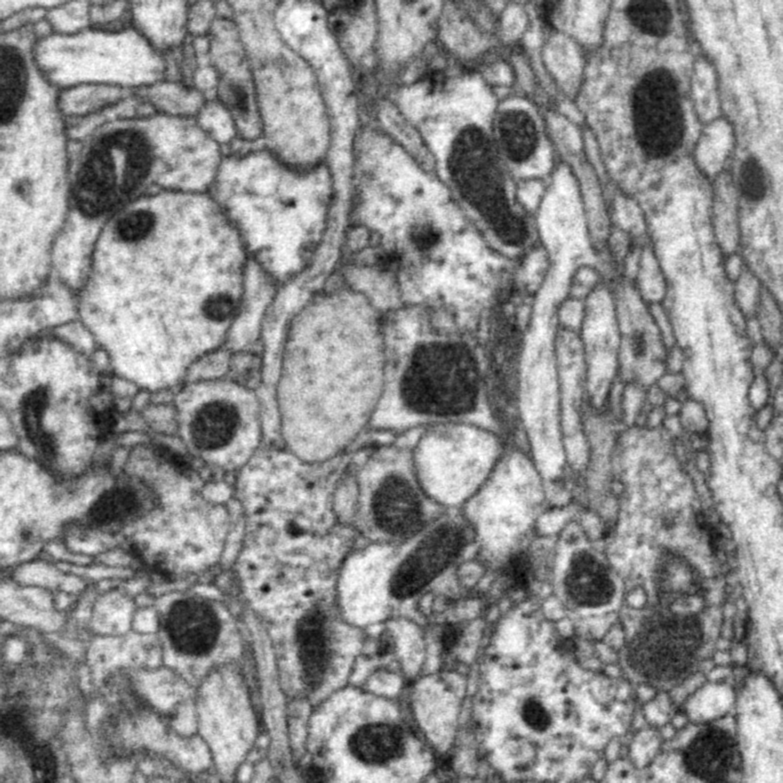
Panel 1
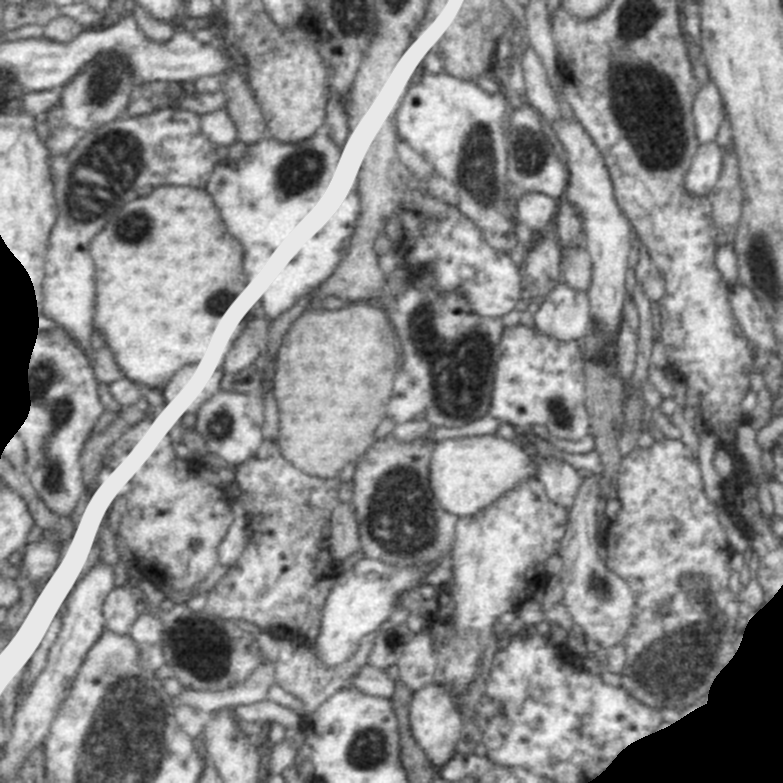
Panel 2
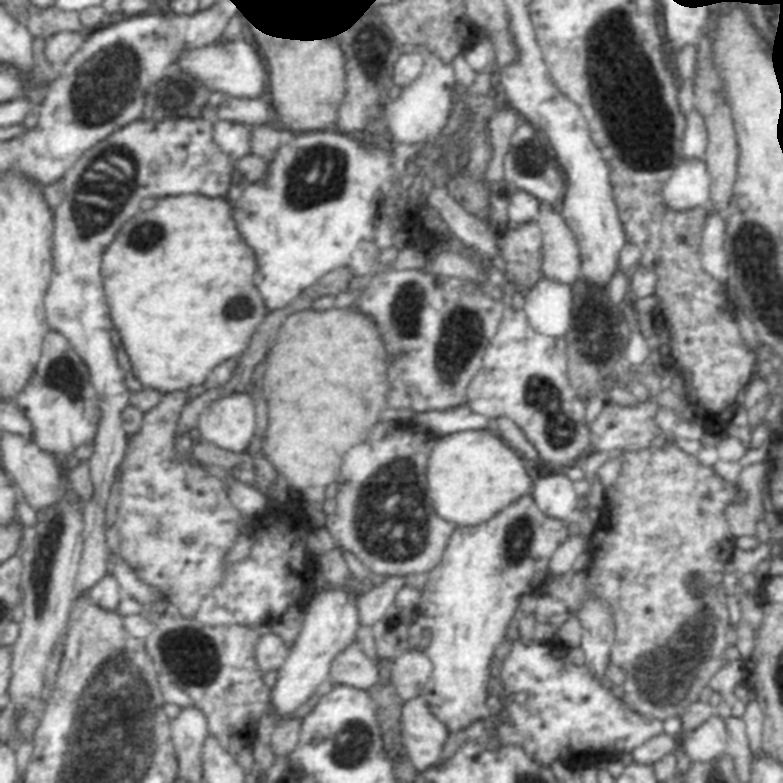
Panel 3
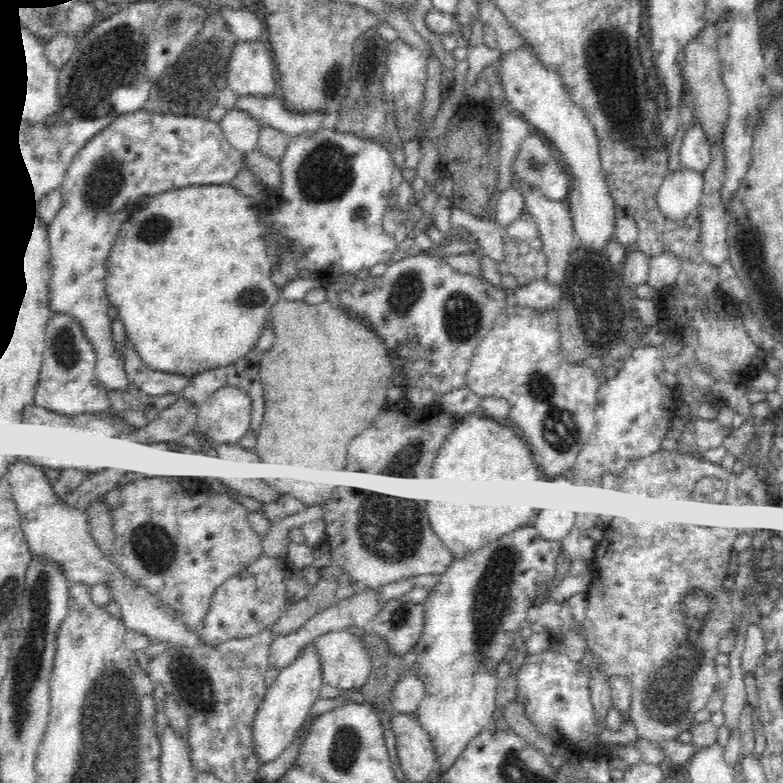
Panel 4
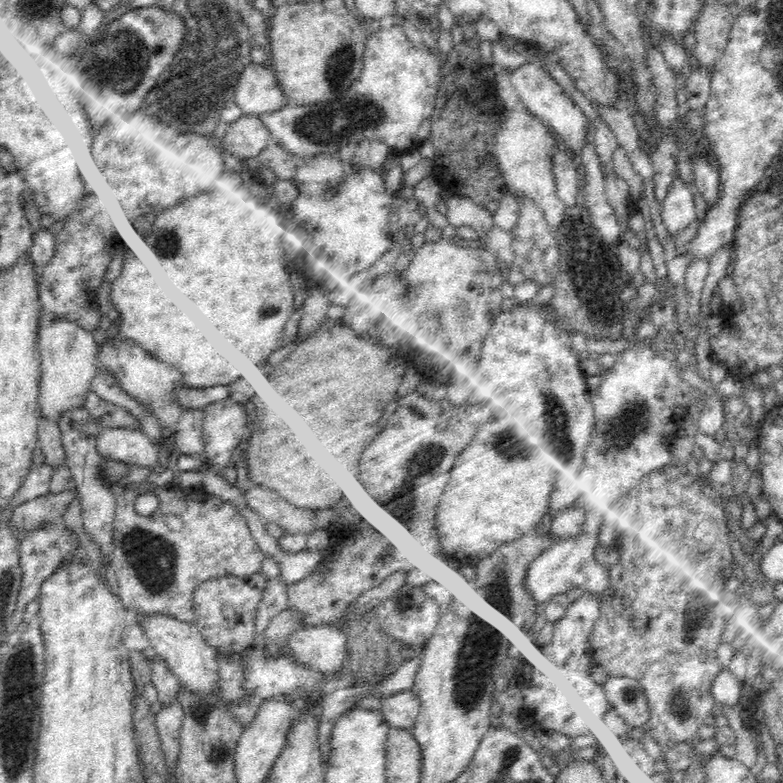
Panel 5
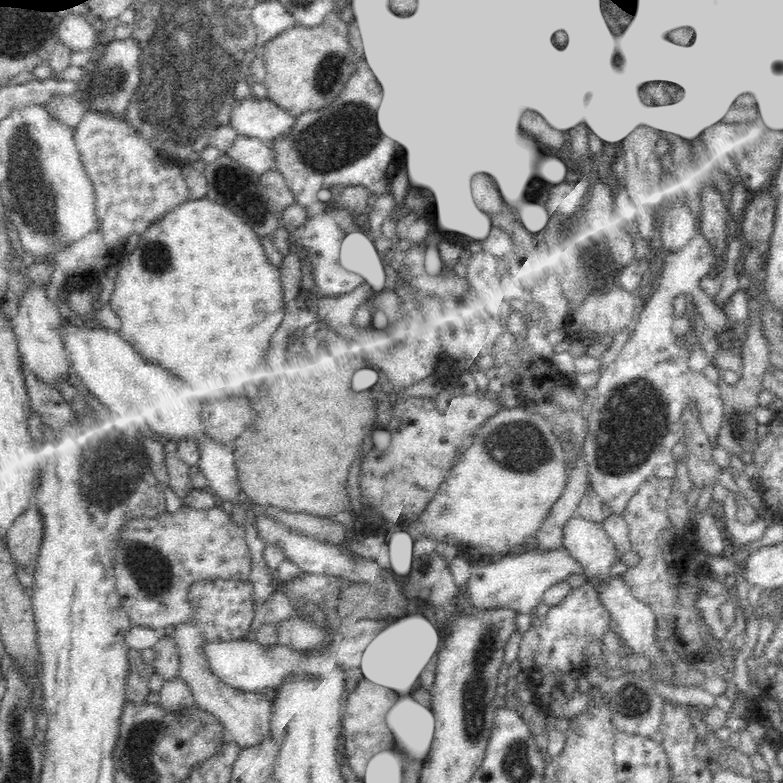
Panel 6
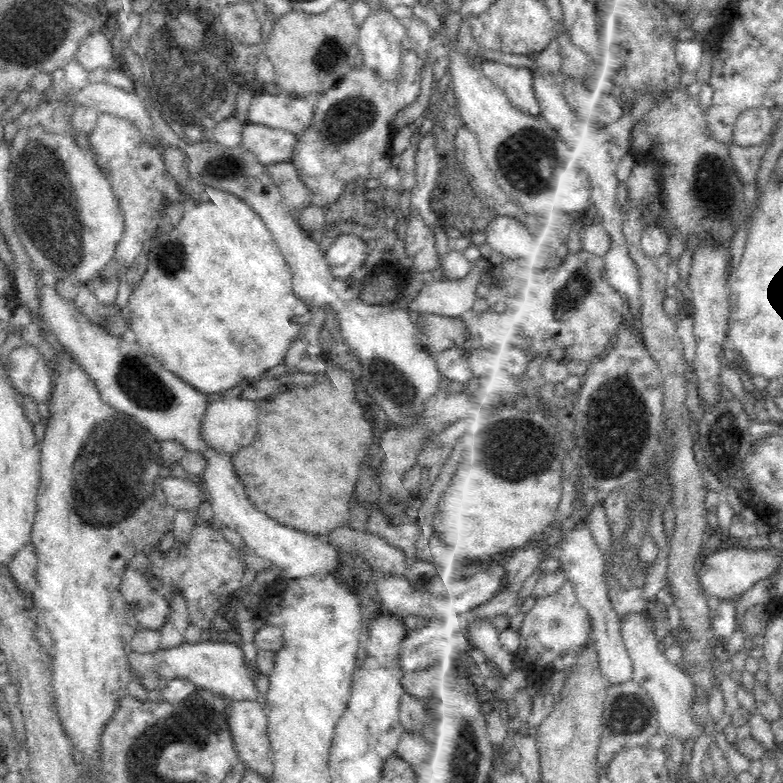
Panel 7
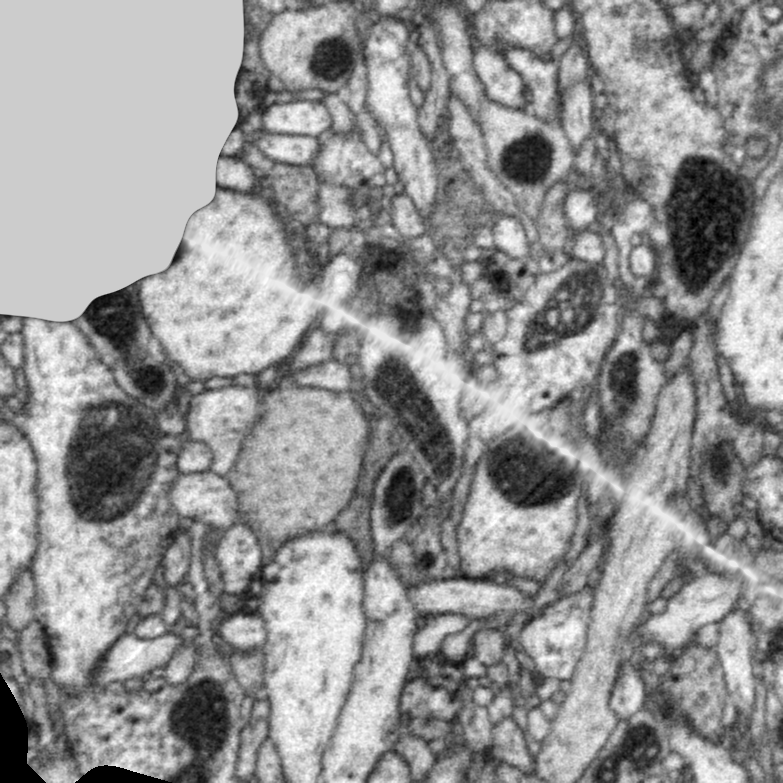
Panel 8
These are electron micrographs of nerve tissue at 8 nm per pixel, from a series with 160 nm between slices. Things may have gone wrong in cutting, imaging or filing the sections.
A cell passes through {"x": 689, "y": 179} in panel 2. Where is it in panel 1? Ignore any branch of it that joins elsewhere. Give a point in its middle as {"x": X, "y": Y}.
{"x": 716, "y": 144}

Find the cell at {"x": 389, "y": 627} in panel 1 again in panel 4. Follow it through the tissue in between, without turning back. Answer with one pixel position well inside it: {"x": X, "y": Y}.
{"x": 408, "y": 693}

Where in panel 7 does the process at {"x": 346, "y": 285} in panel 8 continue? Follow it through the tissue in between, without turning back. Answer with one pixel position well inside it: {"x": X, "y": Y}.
{"x": 346, "y": 254}

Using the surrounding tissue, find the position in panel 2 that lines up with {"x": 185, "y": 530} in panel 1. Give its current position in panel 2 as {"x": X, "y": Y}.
{"x": 191, "y": 534}

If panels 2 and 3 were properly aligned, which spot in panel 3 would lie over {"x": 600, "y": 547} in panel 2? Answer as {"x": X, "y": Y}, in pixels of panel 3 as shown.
{"x": 592, "y": 542}

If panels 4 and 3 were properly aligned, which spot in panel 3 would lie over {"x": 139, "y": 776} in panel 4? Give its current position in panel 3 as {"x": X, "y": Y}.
{"x": 140, "y": 765}

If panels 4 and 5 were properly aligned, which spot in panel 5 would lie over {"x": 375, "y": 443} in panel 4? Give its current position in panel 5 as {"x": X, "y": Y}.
{"x": 384, "y": 448}

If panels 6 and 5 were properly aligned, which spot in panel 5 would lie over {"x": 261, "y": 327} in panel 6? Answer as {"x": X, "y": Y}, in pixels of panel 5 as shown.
{"x": 279, "y": 313}

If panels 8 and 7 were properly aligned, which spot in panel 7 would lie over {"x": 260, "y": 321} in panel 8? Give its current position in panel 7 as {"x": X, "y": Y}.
{"x": 259, "y": 332}

